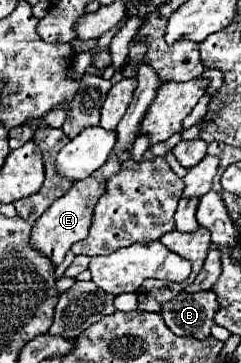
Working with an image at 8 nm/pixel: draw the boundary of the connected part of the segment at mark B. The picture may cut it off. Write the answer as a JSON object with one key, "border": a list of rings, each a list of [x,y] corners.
{"border":[[[181,292],[175,300],[163,304],[161,316],[173,334],[205,340],[211,334],[213,316],[217,310],[219,302],[215,292]]]}

